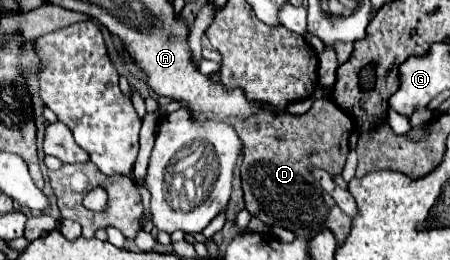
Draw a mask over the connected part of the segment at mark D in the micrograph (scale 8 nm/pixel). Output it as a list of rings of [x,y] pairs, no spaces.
[[[318,100],[302,114],[254,114],[240,122],[240,118],[226,120],[242,140],[242,190],[246,210],[270,226],[284,226],[298,238],[310,240],[318,230],[332,230],[338,244],[350,232],[350,216],[346,216],[332,196],[308,176],[308,164],[328,170],[332,176],[340,174],[350,152],[348,138],[354,122],[334,102]]]

